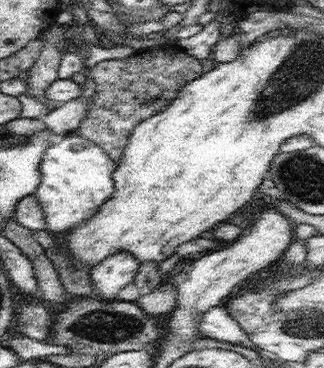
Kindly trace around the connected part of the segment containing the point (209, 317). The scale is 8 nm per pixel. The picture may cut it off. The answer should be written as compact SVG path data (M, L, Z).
M223 305L214 306L200 316L198 331L202 338L207 337L233 345L241 345L243 341L248 340L248 335Z

